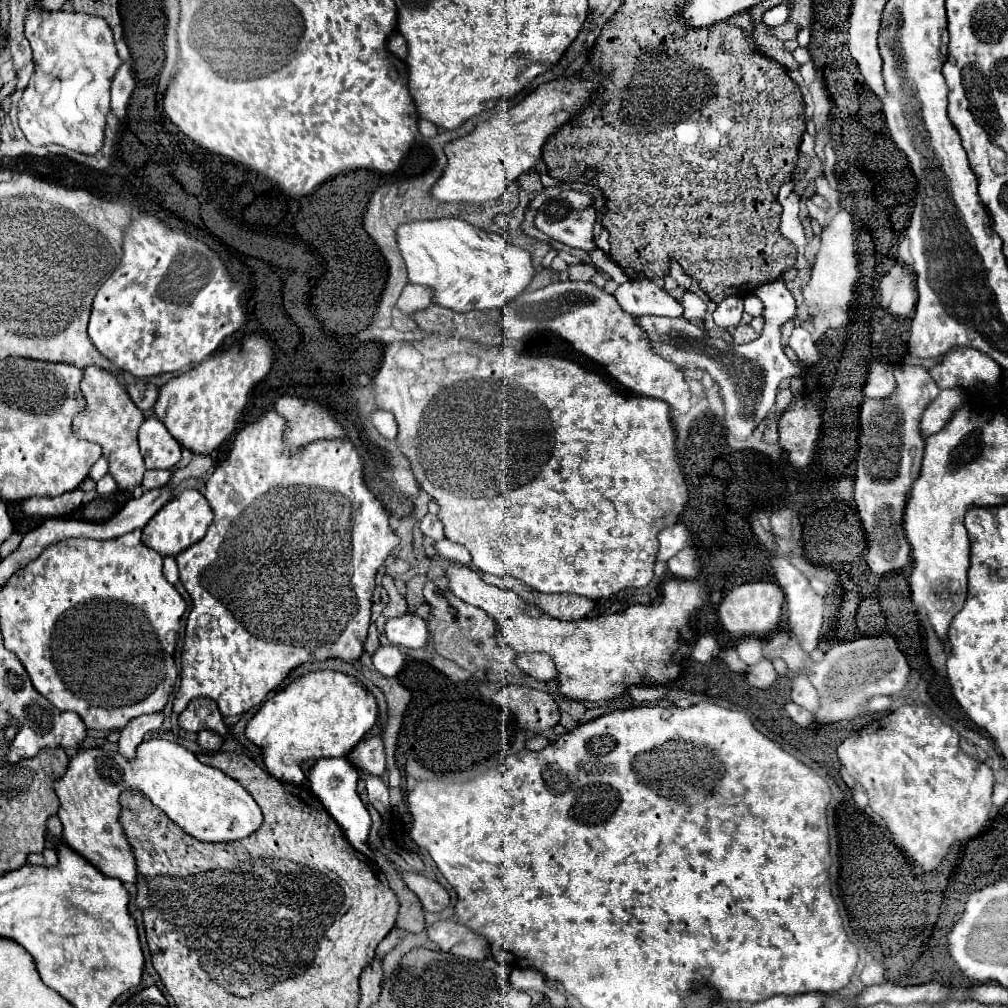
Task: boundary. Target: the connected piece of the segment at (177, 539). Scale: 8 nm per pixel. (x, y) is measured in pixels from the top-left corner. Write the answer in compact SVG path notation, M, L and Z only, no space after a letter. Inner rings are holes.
M187 489L183 491L179 497L175 497L173 501L169 501L143 529L141 541L155 549L159 555L167 557L167 555L179 555L181 551L185 551L187 547L191 547L193 543L201 541L205 537L207 527L213 521L213 511L207 503L207 499L197 491L197 489Z

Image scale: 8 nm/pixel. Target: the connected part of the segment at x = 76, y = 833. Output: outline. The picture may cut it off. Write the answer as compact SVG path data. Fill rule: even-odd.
M163 739L143 741L135 761L119 755L105 755L101 749L81 749L69 761L67 773L55 783L61 801L57 815L63 823L63 841L101 873L121 879L123 883L133 883L137 879L132 847L119 823L119 795L125 789L139 789L145 793L173 823L199 841L237 841L257 831L263 821L259 805L235 779L215 767L203 765L183 745Z

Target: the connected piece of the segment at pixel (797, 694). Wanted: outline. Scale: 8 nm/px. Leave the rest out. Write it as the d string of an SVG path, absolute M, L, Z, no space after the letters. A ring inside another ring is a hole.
M799 673L793 677L793 687L791 687L791 701L801 705L807 711L815 711L819 707L819 695L817 689L811 685L807 675Z

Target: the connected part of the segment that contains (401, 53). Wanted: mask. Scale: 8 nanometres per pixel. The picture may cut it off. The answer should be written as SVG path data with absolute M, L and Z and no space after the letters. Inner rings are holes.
M393 33L393 37L389 39L389 45L387 47L399 59L405 59L407 57L407 41L405 41L405 37L401 33Z

